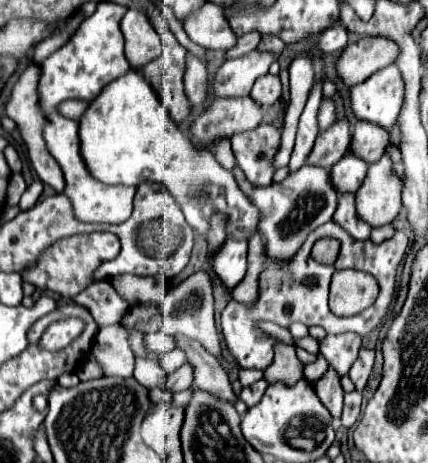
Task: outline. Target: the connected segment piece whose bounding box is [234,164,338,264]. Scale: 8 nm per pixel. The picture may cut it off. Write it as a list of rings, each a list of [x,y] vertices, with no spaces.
[[[302,166],[300,170],[292,172],[286,180],[270,184],[270,186],[252,186],[246,176],[240,174],[240,170],[234,170],[234,178],[240,186],[240,190],[246,194],[246,198],[260,210],[260,222],[258,230],[264,236],[266,256],[274,262],[288,262],[302,242],[308,238],[308,234],[328,222],[336,210],[338,194],[330,190],[330,178],[328,170],[318,170],[316,166]]]

